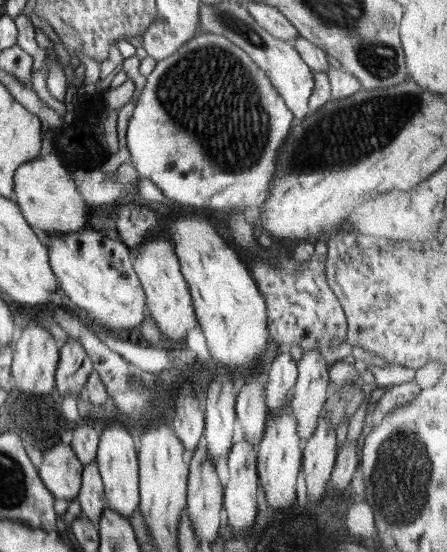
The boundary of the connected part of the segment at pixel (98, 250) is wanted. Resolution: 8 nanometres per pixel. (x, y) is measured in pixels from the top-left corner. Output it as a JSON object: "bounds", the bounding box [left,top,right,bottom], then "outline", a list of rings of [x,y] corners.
{"bounds":[43,230,146,329],"outline":[[[87,230],[48,235],[43,243],[49,249],[50,267],[69,297],[71,308],[79,307],[85,317],[111,329],[133,329],[145,320],[146,295],[132,267],[134,253],[119,239],[110,239],[101,230]]]}

